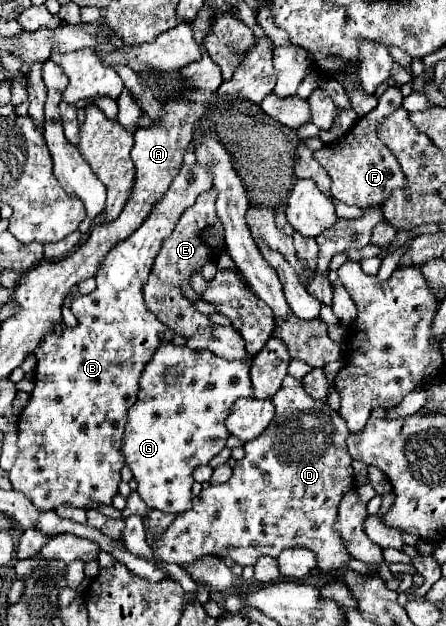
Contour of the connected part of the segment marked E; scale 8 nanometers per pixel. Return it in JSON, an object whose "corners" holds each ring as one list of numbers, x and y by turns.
{"corners":[[209,189,207,193,199,195,199,201,195,201,195,205,181,215,175,231,163,241,163,247,157,253,151,273,149,273,149,279,143,287,147,309,151,309,151,313,163,325,167,325,171,331,175,331,183,337,189,337,199,327,207,327,209,317,199,313,189,303,189,299,181,293,179,285,181,285,181,281,189,279,193,271,199,271,203,267,203,263,207,263,207,259,211,259,211,243,213,243,213,253,219,253,223,249,221,231,223,231,223,227,219,225,219,219,215,215,215,191]]}

